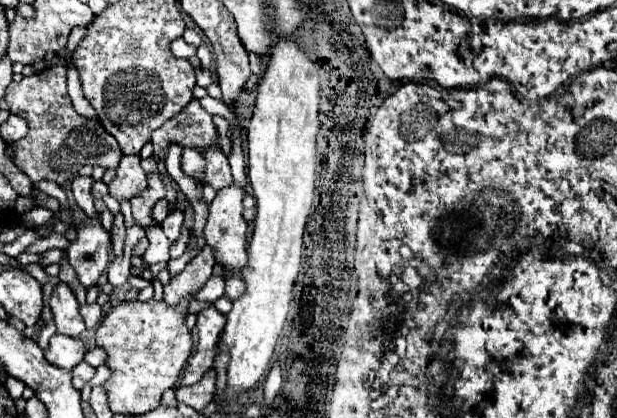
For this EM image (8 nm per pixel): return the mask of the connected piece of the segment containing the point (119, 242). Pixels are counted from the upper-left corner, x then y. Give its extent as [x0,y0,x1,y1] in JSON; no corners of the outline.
[111,215,125,257]

